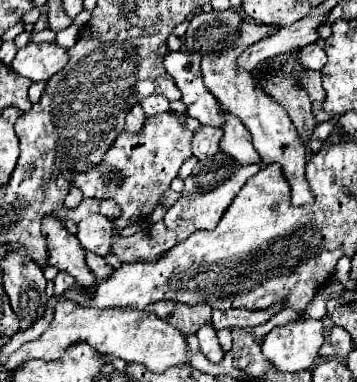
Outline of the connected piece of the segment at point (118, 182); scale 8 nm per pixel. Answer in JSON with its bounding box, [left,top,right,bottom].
[73,112,191,228]

